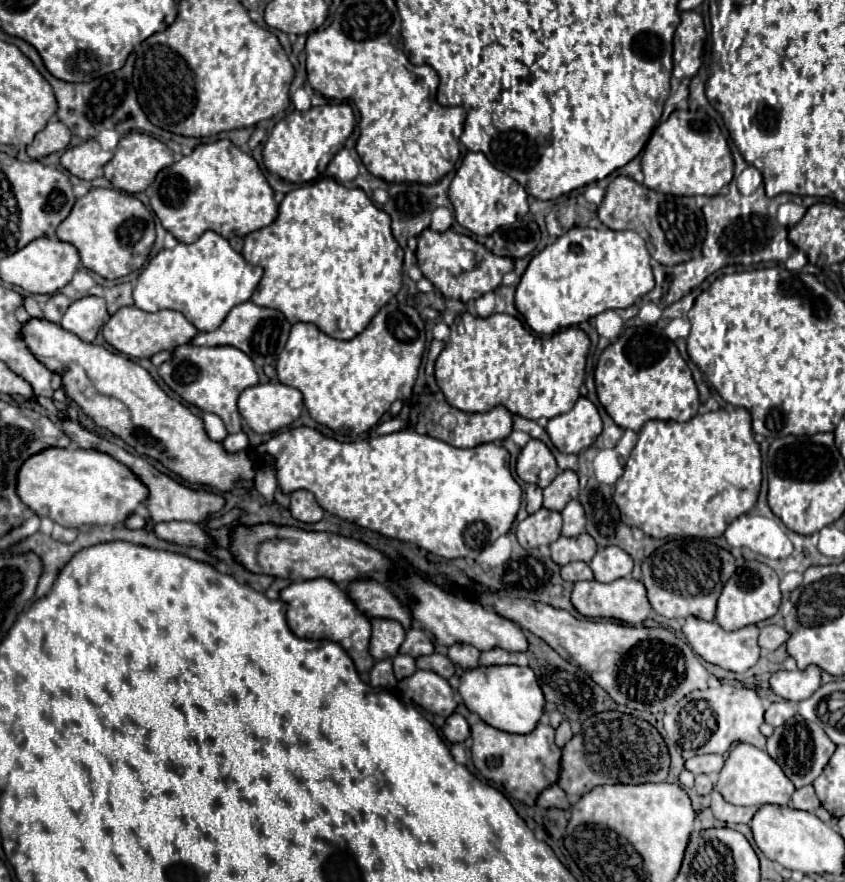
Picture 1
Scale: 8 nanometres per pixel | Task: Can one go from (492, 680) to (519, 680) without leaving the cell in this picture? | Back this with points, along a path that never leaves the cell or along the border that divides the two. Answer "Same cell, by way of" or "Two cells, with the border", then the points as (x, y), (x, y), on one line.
Same cell, by way of (504, 673)

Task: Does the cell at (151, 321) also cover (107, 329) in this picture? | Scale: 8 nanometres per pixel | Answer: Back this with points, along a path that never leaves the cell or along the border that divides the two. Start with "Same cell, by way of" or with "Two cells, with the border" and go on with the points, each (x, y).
Same cell, by way of (150, 324), (120, 344)

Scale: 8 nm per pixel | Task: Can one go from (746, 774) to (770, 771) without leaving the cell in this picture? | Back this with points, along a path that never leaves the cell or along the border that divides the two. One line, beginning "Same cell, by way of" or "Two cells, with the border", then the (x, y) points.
Same cell, by way of (760, 778)

